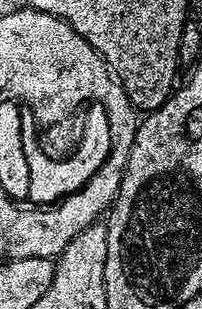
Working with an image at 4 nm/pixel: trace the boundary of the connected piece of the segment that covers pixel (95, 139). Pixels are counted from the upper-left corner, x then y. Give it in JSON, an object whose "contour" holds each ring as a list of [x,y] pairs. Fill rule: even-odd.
{"contour":[[[94,101],[87,106],[85,113],[82,131],[79,130],[74,150],[70,152],[68,157],[63,159],[49,158],[42,149],[41,142],[38,141],[35,143],[25,141],[22,145],[30,172],[27,200],[33,206],[53,206],[61,199],[76,193],[87,183],[87,176],[97,172],[105,163],[106,157],[109,156],[112,138],[110,137],[109,115],[106,113],[105,107]]]}

